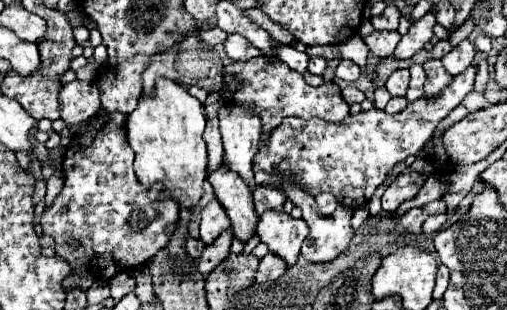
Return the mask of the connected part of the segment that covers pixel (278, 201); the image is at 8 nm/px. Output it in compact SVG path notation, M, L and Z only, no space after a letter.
M259 185L259 187L253 191L253 201L255 201L255 209L257 209L257 213L261 215L263 209L283 209L285 195L279 195L277 189Z

